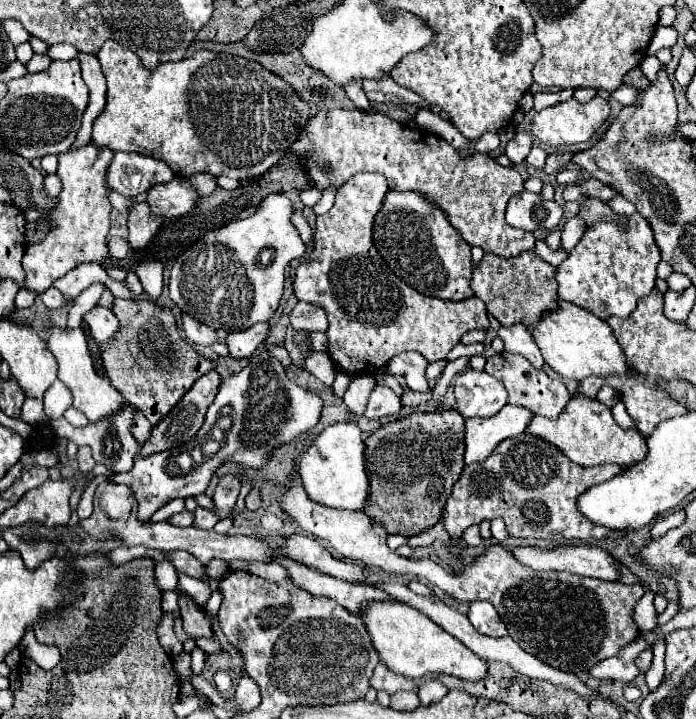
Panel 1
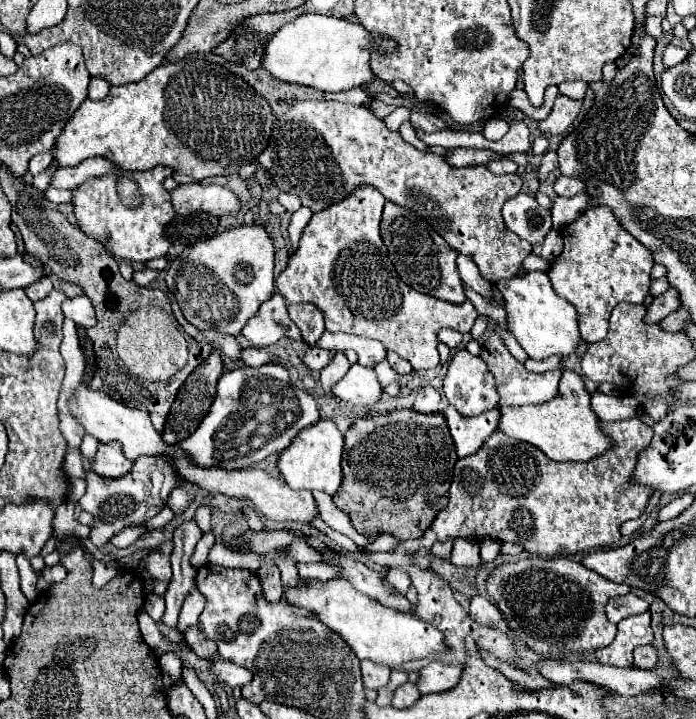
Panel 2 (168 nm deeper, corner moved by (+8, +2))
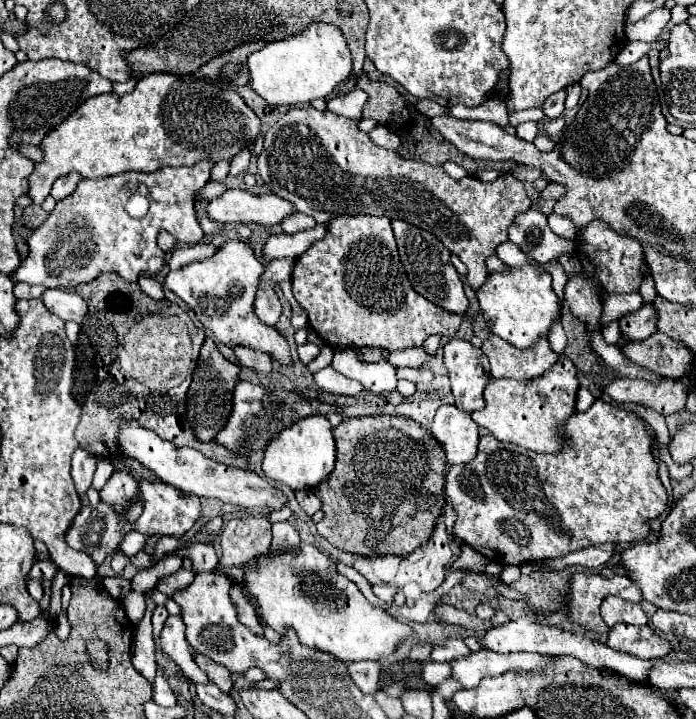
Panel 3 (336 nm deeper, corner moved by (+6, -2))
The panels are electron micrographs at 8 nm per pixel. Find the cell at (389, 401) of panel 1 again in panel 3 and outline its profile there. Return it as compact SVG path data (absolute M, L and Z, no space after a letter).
M332 365L316 371L314 381L322 391L328 391L334 395L356 395L362 389L362 385L358 381L340 375Z

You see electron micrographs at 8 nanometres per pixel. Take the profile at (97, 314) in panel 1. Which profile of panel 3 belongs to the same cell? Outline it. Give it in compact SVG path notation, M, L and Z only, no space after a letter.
M46 289L42 295L42 303L62 321L82 323L88 313L86 301L76 293L68 293L66 289Z

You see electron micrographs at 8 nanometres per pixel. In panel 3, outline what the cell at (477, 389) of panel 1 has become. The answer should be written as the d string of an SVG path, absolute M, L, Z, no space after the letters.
M458 337L446 341L442 351L456 405L468 413L476 411L482 407L482 391L490 381L490 365L486 363L486 355L480 347L474 347L470 341Z

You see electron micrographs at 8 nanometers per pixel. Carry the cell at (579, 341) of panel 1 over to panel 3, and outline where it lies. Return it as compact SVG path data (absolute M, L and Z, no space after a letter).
M532 263L490 273L486 283L476 291L476 297L490 331L514 347L534 345L540 335L548 335L552 321L560 315L558 299L552 291L552 275Z

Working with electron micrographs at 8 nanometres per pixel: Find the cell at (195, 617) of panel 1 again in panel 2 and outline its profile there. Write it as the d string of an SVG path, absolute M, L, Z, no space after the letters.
M192 625L184 631L184 641L188 643L188 647L198 655L198 657L214 657L216 651L216 643L212 643L212 639L208 639L200 627Z

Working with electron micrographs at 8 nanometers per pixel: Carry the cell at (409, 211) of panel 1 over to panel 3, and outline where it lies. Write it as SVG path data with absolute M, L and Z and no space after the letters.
M394 219L392 221L392 229L394 229L394 235L396 235L396 241L398 241L398 251L400 251L400 259L406 267L406 273L408 273L408 279L412 283L412 287L422 295L426 297L428 301L432 301L434 305L450 311L450 313L466 313L468 309L468 297L464 293L464 285L458 277L458 271L456 267L452 265L450 261L450 251L434 237L430 235L428 231L418 231L418 227L406 223L406 221L398 221Z

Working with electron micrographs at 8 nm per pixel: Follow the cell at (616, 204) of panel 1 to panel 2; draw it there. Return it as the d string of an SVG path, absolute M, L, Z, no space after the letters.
M580 193L576 197L564 199L564 197L556 197L554 207L552 207L552 219L554 219L554 229L562 231L562 227L566 227L568 223L572 223L578 215L582 215L584 211L590 209L590 197L586 197L586 193Z

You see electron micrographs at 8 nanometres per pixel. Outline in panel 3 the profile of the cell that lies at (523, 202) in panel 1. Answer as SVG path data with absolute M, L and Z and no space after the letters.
M534 209L514 219L514 223L508 227L508 239L540 265L546 265L564 253L572 253L580 245L578 239L562 239L552 233L546 215Z

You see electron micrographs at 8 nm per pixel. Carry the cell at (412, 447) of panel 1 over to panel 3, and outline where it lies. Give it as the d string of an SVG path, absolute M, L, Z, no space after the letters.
M346 417L332 431L336 441L336 467L322 483L318 483L318 487L312 487L312 493L322 501L324 511L324 517L316 523L318 533L334 547L364 557L410 555L430 539L444 507L446 459L442 459L442 447L434 443L426 429L406 417Z

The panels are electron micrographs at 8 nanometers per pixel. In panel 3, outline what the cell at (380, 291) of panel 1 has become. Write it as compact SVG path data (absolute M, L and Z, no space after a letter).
M344 215L330 221L328 235L296 259L292 291L298 305L306 311L312 331L330 347L340 349L384 347L398 351L420 347L426 337L436 333L454 337L462 323L462 315L436 307L412 289L400 263L388 217Z

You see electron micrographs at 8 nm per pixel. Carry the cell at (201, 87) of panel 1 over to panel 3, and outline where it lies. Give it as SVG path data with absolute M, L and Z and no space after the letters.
M152 73L144 75L132 93L116 97L114 93L98 95L88 99L74 111L68 119L64 119L56 129L50 131L42 139L44 161L34 165L34 171L28 177L28 197L32 205L42 205L50 195L52 183L68 173L78 173L88 179L100 179L118 175L124 171L142 171L152 173L160 167L180 167L194 165L198 159L230 161L246 143L246 147L258 137L260 119L254 111L242 101L242 97L234 91L218 91L214 83L202 83L192 77L174 77L170 73Z

